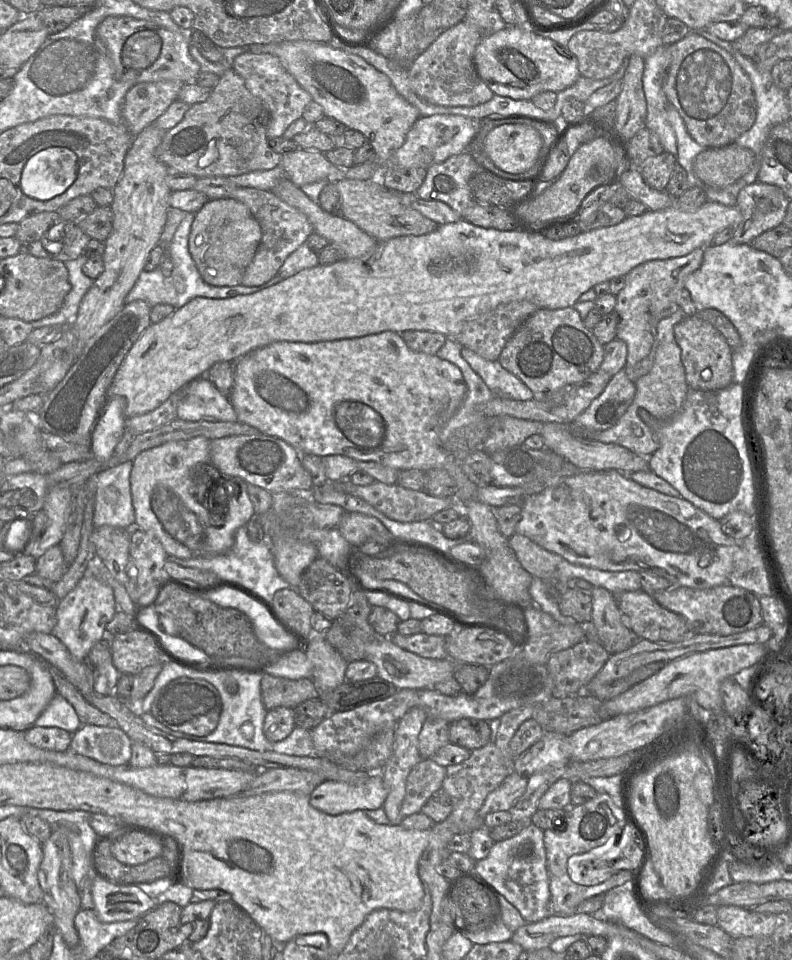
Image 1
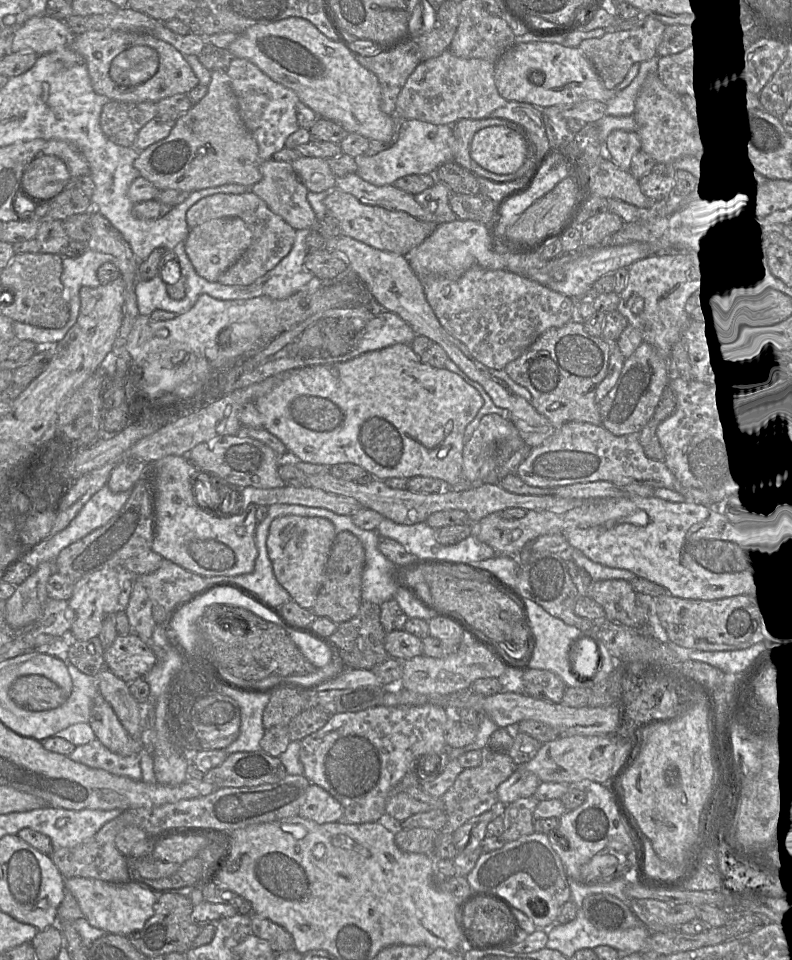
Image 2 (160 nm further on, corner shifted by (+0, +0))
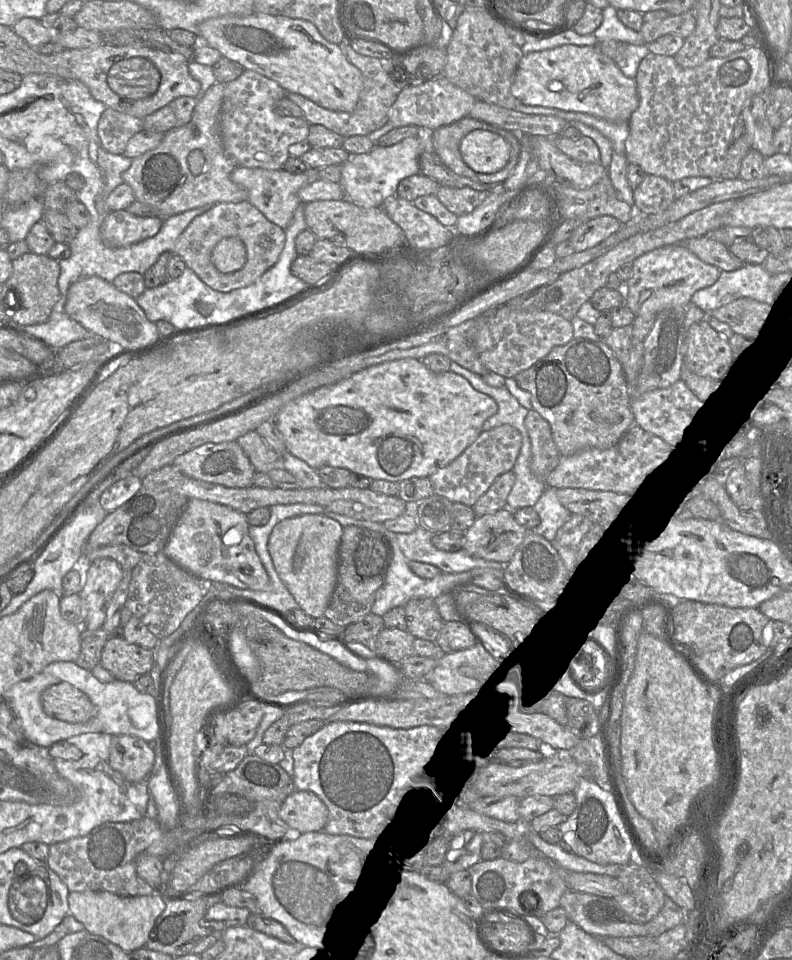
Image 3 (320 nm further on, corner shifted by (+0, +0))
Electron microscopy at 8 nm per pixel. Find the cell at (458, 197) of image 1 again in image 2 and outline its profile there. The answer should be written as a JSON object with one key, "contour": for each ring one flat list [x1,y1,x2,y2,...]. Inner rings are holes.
{"contour":[[437,181,432,187,413,196,422,207,434,213,436,224,443,224,457,219,449,204,451,195,449,187]]}

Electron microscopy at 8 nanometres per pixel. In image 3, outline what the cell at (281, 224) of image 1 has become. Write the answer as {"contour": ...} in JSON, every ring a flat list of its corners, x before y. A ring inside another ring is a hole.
{"contour":[[248,200,238,203,218,203,206,212,197,215,178,237,172,253,179,255,187,267,209,287,220,292,251,285,270,269,279,259,285,245,285,229,269,221],[236,237,246,248,246,263,238,271,222,273,211,261,212,251,224,238]]}

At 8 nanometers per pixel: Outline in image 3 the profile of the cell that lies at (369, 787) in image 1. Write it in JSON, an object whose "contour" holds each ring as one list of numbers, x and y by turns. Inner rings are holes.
{"contour":[[294,790,281,804,280,818,293,834,305,834,324,830,328,821,328,808,311,791]]}

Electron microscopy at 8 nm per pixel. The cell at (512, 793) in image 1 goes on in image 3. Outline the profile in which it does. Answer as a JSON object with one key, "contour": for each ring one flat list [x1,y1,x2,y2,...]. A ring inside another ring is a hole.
{"contour":[[465,831,458,835,452,835,450,838,451,851,448,861,444,865,449,875,458,871,469,870,481,860,481,849,485,842,485,834]]}

